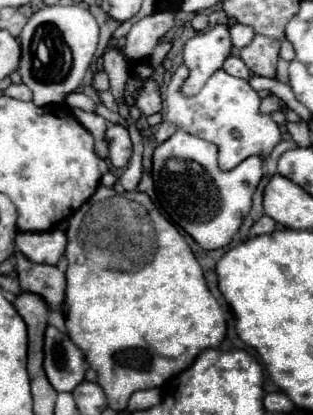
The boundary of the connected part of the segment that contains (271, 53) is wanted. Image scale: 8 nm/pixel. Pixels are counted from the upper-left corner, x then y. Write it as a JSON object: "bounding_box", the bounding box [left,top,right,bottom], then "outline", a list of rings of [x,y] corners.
{"bounding_box":[241,34,279,78],"outline":[[[257,34],[253,42],[241,50],[241,60],[249,66],[249,70],[255,76],[275,78],[277,72],[277,60],[279,60],[279,40],[273,40],[269,36]]]}

